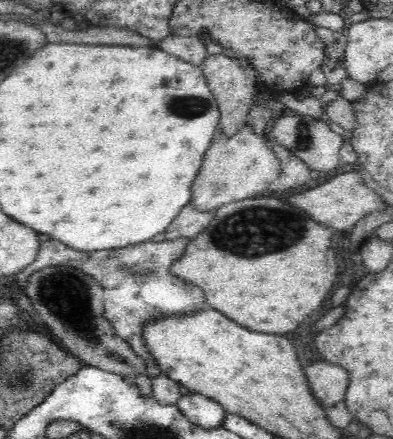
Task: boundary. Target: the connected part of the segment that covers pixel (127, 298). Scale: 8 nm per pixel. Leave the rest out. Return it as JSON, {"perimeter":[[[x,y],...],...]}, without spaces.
{"perimeter":[[[188,237],[165,239],[162,242],[150,239],[122,248],[82,252],[66,244],[58,244],[58,240],[46,240],[40,244],[36,260],[17,272],[18,287],[22,294],[25,294],[24,285],[28,277],[46,267],[68,265],[82,270],[104,291],[103,316],[112,326],[114,335],[122,339],[138,359],[142,359],[148,377],[157,377],[163,372],[146,345],[144,334],[147,325],[153,321],[164,321],[173,317],[189,318],[210,308],[202,288],[171,272],[174,262],[186,254],[186,246],[190,241],[191,238]]]}

